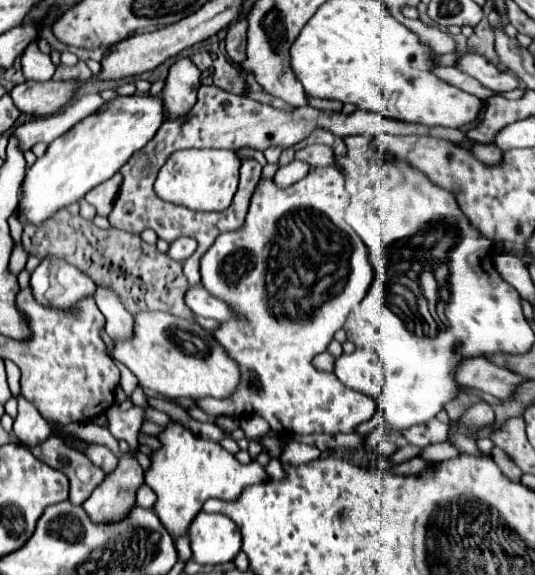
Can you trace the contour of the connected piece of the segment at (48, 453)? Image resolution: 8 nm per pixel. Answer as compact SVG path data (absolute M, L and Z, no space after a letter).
M51 435L45 443L29 449L43 463L67 475L69 499L73 501L73 505L81 505L105 477L105 473L99 467L95 467L83 453L67 447L55 435Z

